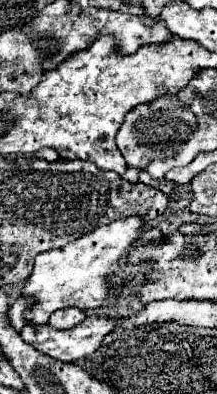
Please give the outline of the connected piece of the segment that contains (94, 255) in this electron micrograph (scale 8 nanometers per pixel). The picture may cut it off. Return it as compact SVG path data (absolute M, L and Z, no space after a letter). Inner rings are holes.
M122 218L112 224L98 226L94 232L66 244L64 248L38 254L34 260L34 272L22 288L22 294L36 298L32 310L26 312L26 320L32 324L46 324L60 308L76 306L80 310L96 310L112 306L122 292L122 284L108 286L108 282L114 276L122 254L134 246L140 234L144 234L144 218Z

